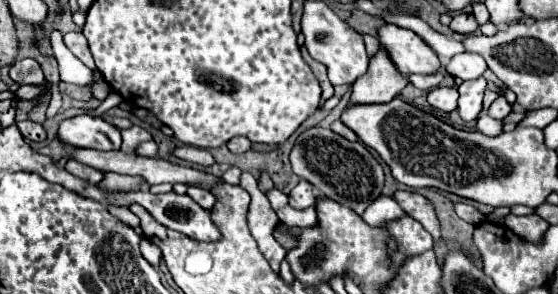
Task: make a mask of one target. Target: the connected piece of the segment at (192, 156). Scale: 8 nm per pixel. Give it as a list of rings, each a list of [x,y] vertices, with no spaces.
[[[182,145],[182,147],[176,147],[172,151],[174,157],[182,159],[182,161],[188,161],[188,163],[194,163],[194,165],[212,165],[214,163],[214,157],[210,155],[210,151],[206,149],[198,149],[198,147],[190,147],[190,145]]]

